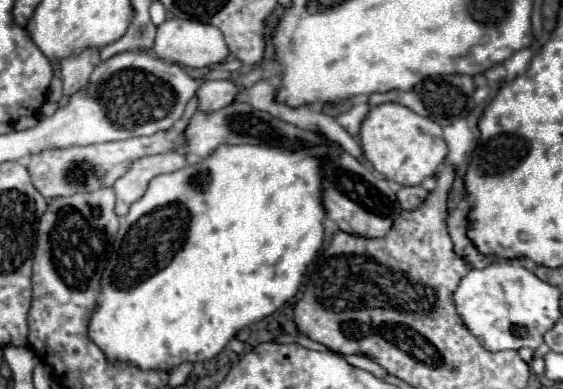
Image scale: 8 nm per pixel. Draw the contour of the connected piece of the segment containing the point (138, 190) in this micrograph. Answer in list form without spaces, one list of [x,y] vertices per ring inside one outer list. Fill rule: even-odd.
[[[165,152],[165,154],[139,158],[131,166],[131,170],[113,184],[113,190],[117,194],[115,214],[125,216],[129,212],[129,206],[145,194],[147,184],[153,176],[165,174],[165,172],[175,172],[183,166],[185,166],[185,156],[181,152]]]

